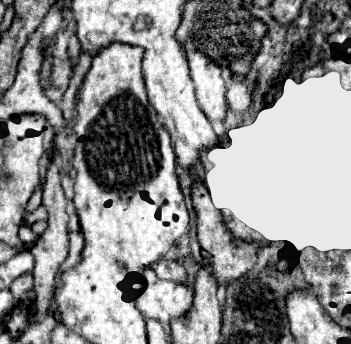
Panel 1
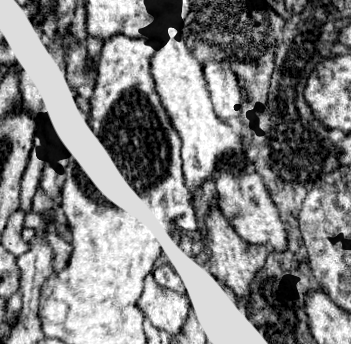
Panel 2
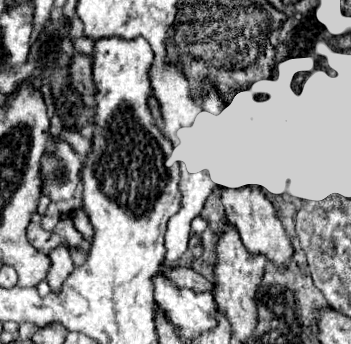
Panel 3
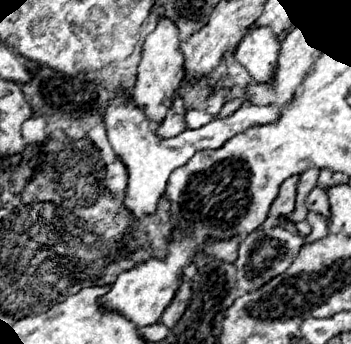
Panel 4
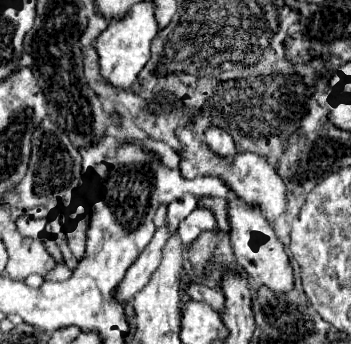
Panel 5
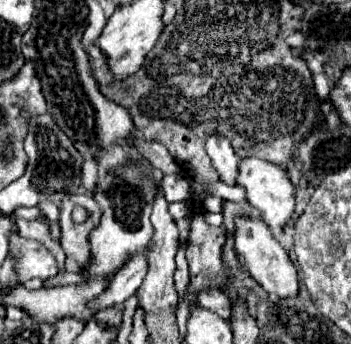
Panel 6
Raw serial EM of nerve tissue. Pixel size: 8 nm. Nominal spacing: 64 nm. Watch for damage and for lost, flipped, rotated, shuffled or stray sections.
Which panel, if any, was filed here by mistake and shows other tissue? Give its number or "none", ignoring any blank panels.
none

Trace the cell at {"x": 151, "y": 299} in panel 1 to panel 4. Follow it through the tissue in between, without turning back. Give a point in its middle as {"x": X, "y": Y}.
{"x": 258, "y": 49}

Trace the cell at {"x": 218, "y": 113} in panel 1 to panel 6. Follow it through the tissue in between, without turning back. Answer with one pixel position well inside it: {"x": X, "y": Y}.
{"x": 219, "y": 148}

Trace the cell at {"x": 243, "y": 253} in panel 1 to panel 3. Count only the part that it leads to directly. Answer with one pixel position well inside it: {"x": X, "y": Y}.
{"x": 238, "y": 275}

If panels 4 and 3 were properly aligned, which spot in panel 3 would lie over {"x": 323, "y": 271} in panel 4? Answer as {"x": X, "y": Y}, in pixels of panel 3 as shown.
{"x": 5, "y": 199}

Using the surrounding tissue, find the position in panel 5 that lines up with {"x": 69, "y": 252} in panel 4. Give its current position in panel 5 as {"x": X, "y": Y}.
{"x": 204, "y": 42}

